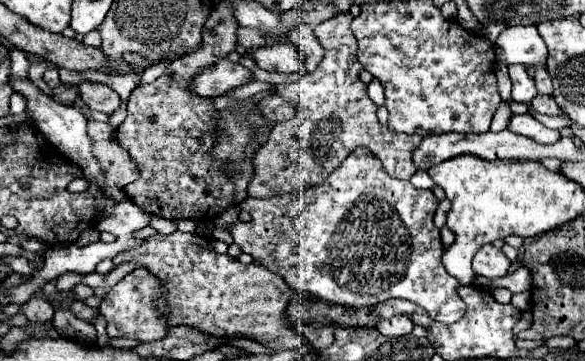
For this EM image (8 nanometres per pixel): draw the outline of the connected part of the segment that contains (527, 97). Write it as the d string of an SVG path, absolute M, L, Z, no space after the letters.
M509 65L509 77L513 81L513 99L523 103L523 105L529 105L533 101L533 97L537 95L537 89L535 89L535 81L527 75L525 67L521 65Z

